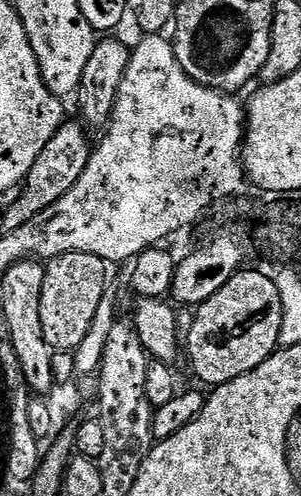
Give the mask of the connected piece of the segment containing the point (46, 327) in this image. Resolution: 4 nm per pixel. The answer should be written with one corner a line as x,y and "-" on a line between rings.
65,253
49,259
44,269
39,319
45,342
55,351
74,352
86,338
105,296
106,263
88,253

